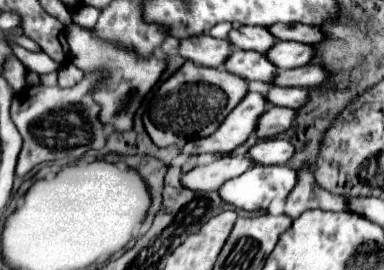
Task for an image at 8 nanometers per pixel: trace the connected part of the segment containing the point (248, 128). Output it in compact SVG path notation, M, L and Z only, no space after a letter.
M256 90L248 92L246 100L242 100L230 112L230 116L220 124L220 128L212 136L208 136L204 140L188 142L182 148L182 152L186 152L186 154L204 154L204 152L224 154L224 152L232 152L234 148L244 144L256 132L258 120L266 112L266 108L268 108L268 100L264 98L264 94L260 94Z

